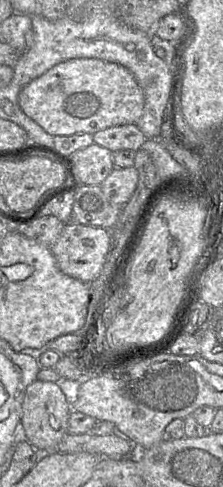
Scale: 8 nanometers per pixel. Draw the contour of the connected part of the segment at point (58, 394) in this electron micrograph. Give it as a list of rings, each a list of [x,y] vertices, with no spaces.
[[[35,380],[26,388],[22,404],[21,437],[39,453],[56,452],[58,443],[67,434],[71,411],[71,405],[57,383]]]

